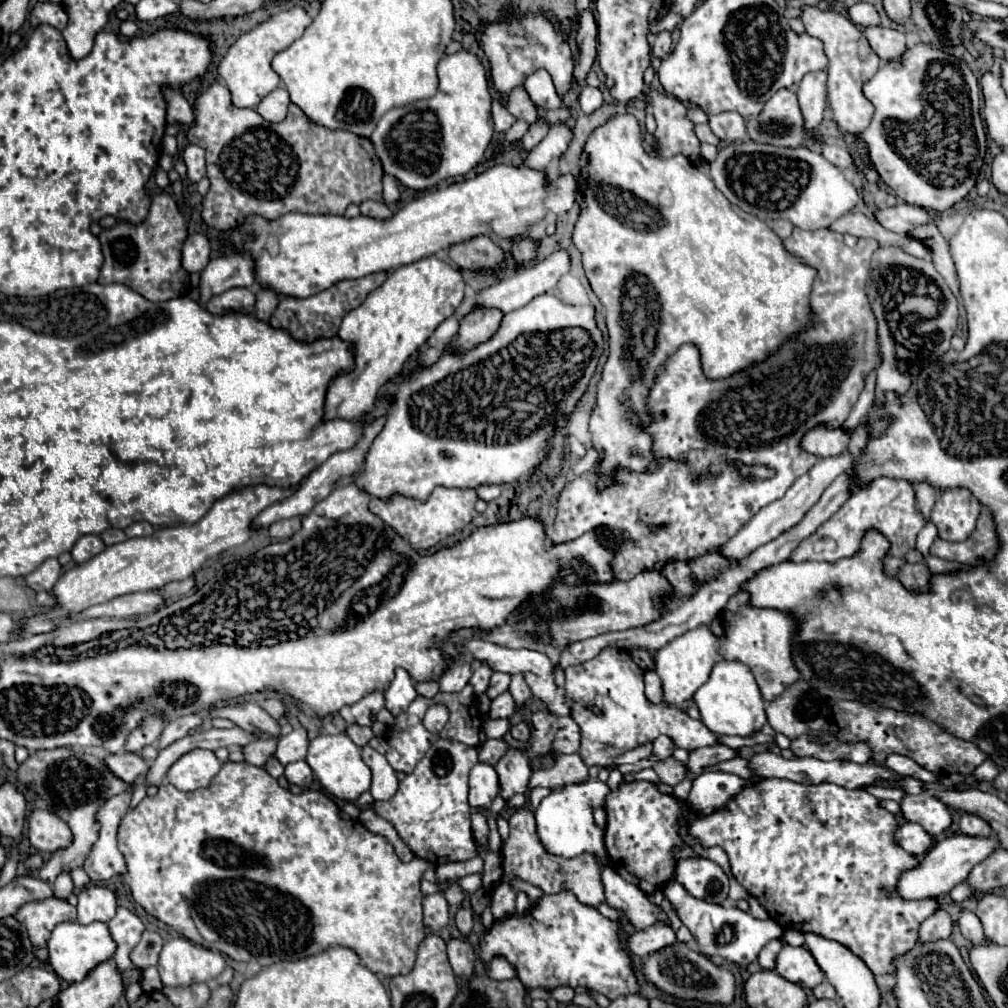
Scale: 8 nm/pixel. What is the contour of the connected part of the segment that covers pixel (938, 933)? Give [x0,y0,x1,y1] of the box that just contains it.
[918,909,952,943]

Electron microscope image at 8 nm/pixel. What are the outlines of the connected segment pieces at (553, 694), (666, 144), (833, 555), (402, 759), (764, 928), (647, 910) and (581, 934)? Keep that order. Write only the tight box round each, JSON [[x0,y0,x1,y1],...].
[[464,639,574,717],[650,91,702,165],[790,477,924,561],[386,697,434,773],[664,881,782,965],[602,867,670,929],[478,889,640,999]]

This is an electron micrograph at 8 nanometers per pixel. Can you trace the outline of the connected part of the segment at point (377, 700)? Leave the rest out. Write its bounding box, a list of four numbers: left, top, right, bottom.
[340,691,384,727]

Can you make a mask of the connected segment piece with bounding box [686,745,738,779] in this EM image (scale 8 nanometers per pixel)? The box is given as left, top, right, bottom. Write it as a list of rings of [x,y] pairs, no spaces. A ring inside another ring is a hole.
[[[706,747],[706,749],[694,749],[688,757],[688,771],[690,771],[690,777],[698,777],[700,773],[704,773],[708,767],[714,767],[722,761],[728,761],[728,759],[734,759],[738,755],[736,749],[730,749],[730,747]]]

